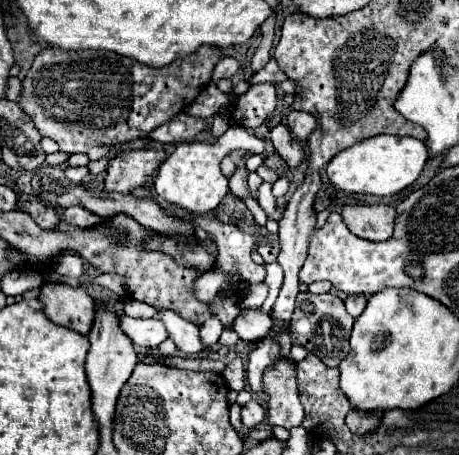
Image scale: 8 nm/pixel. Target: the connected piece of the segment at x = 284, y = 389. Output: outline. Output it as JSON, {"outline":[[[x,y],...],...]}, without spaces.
{"outline":[[[286,358],[274,360],[274,364],[268,366],[268,370],[264,370],[262,388],[268,398],[268,424],[284,426],[284,428],[302,424],[304,408],[300,404],[300,392],[296,392],[296,362],[286,360]]]}

